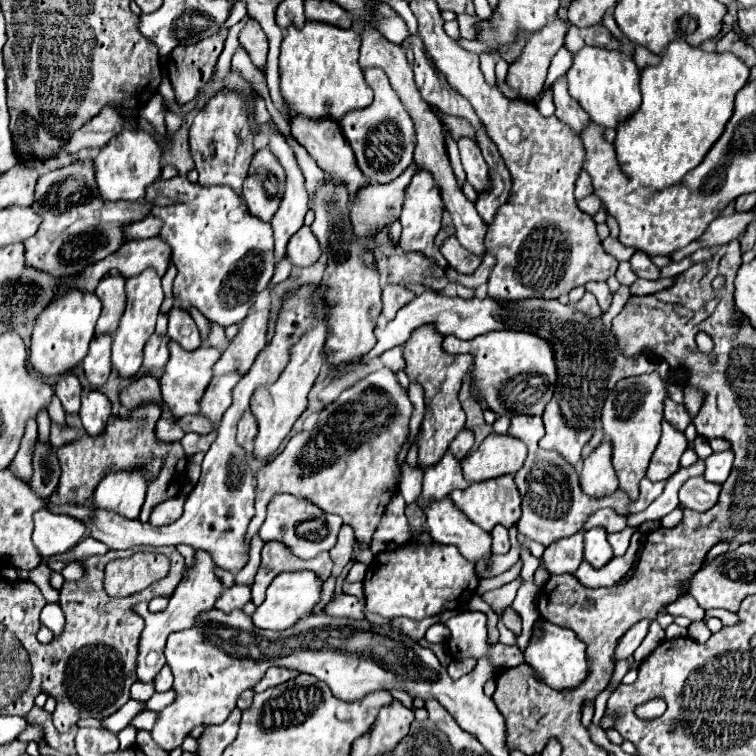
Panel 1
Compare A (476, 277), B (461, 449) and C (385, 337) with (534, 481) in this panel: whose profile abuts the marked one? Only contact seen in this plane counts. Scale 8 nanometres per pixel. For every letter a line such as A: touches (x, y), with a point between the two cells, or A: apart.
A: apart
B: apart
C: touches (543, 434)

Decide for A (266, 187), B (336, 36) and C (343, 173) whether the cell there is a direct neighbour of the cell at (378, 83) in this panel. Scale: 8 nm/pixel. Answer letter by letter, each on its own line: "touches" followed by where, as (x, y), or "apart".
A: apart
B: touches (366, 105)
C: touches (353, 152)

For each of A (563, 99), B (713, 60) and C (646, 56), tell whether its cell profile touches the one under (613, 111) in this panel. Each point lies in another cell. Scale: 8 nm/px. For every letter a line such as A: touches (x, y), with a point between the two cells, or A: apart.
A: touches (577, 100)
B: touches (639, 104)
C: touches (635, 63)

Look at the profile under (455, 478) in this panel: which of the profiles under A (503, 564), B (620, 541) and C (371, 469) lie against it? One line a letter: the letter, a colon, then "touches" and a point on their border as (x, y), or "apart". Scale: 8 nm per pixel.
A: apart
B: apart
C: apart

